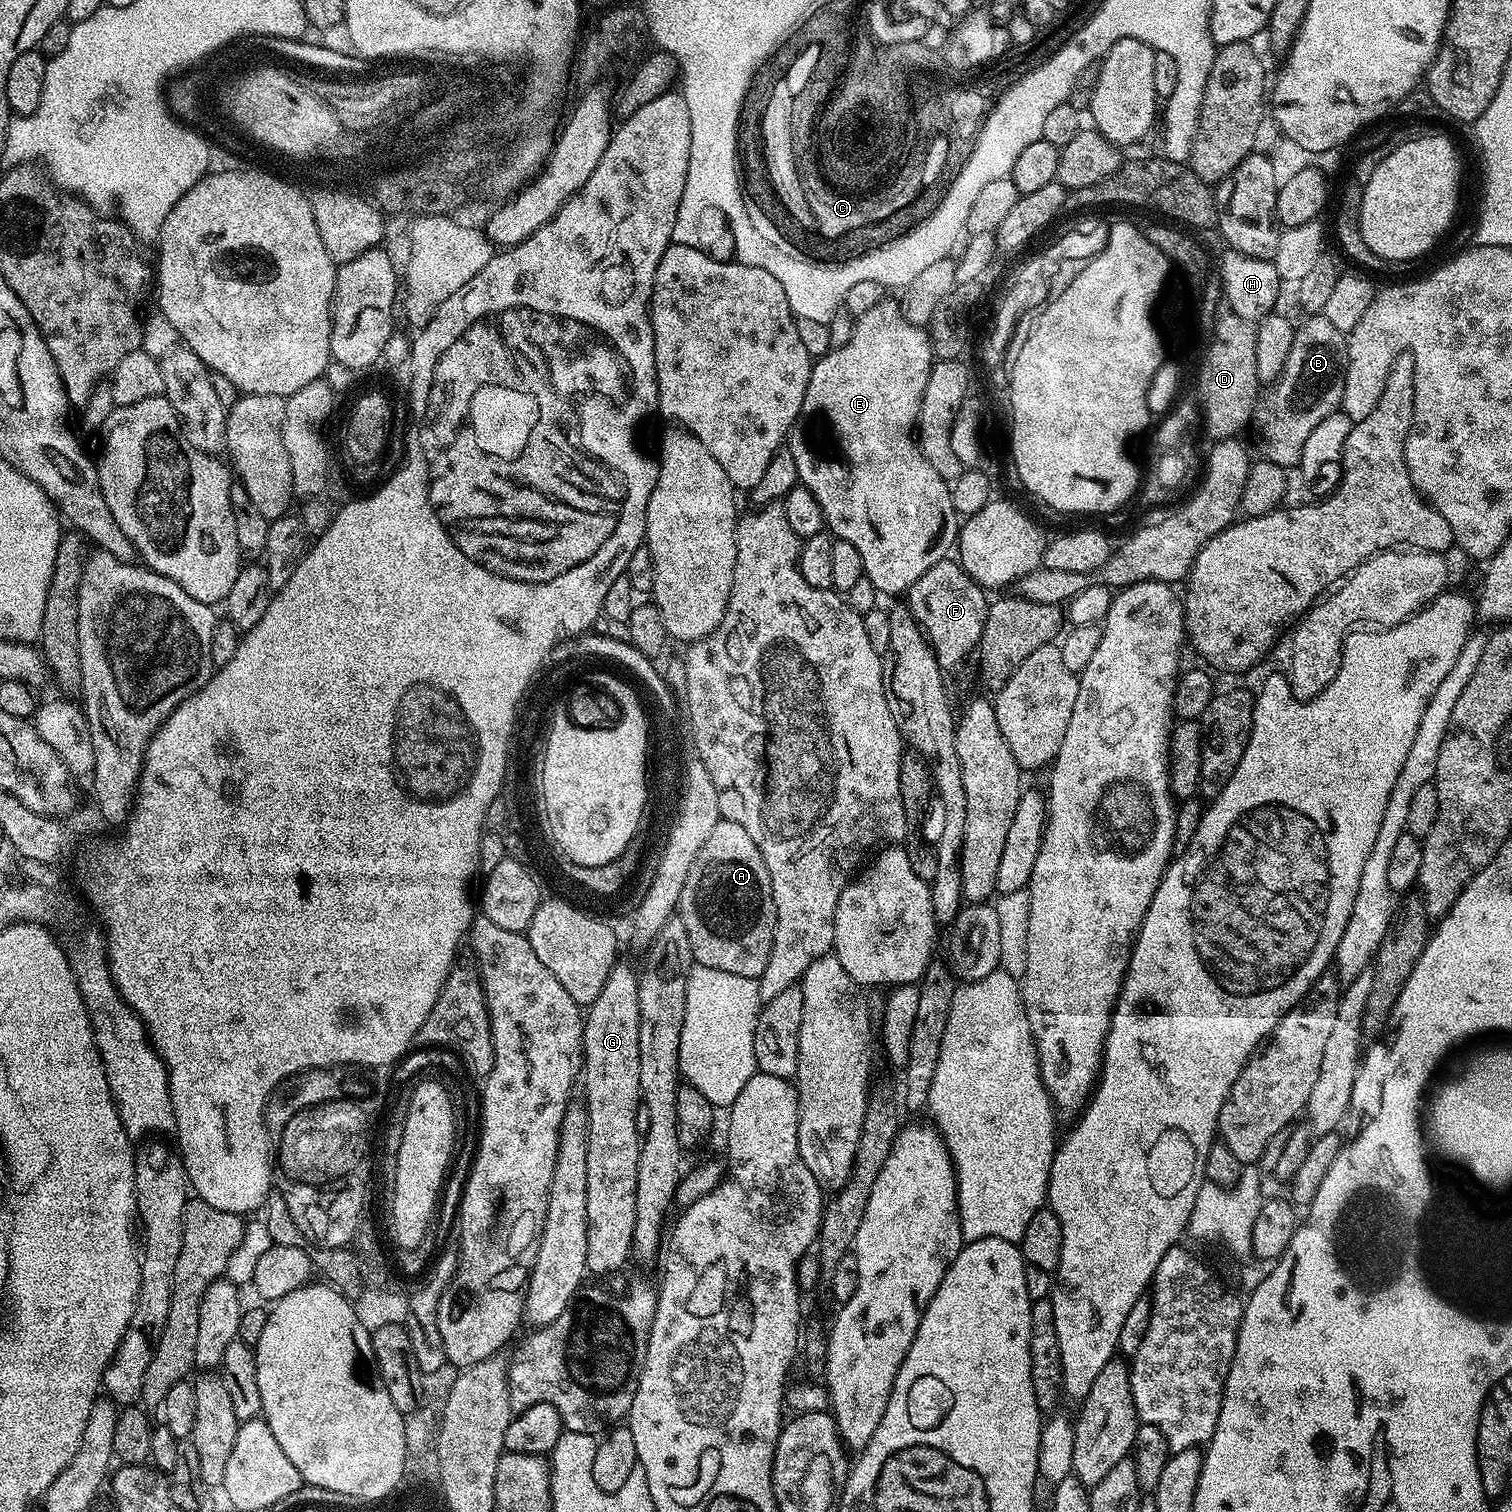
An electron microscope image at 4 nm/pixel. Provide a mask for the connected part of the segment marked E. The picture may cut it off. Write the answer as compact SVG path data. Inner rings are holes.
M885 298L881 304L874 306L871 310L866 310L866 314L855 317L852 325L852 333L850 334L850 342L846 342L846 346L841 348L833 348L832 351L827 352L826 355L819 357L812 365L812 373L810 374L810 382L806 386L806 398L802 398L802 410L798 414L795 424L792 426L790 433L790 450L794 454L794 463L798 465L798 478L800 483L806 486L806 490L810 490L810 494L814 494L814 498L818 498L818 506L822 506L822 514L824 515L824 522L827 531L831 533L835 539L845 540L850 542L850 546L854 546L858 550L858 554L862 554L862 566L864 567L864 574L870 578L870 582L874 582L877 593L888 596L896 596L899 594L907 593L909 588L914 586L914 582L918 582L918 578L922 578L922 574L926 574L926 570L930 570L930 566L934 566L939 560L945 559L949 555L948 552L953 551L954 545L958 540L958 533L962 523L961 517L957 516L954 506L950 502L950 484L942 478L942 474L938 474L938 470L934 470L934 466L930 466L930 462L924 460L923 454L920 453L920 445L917 437L914 435L916 432L916 419L920 416L920 407L922 406L922 394L926 390L926 382L930 378L930 370L934 363L932 354L932 342L928 338L928 333L919 324L911 324L907 318L901 314L899 303L895 299Z

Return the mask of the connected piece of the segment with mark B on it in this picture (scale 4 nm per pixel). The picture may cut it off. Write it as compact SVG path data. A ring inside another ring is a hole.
M1312 314L1305 320L1308 321L1297 330L1292 340L1280 389L1272 396L1276 416L1270 417L1264 428L1263 455L1286 470L1299 465L1302 446L1306 446L1306 438L1310 438L1314 426L1341 407L1348 369L1345 333L1334 330L1333 324L1323 314Z

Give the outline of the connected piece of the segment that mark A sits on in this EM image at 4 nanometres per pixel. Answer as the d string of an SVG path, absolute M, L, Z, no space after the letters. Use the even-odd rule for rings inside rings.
M721 818L710 830L706 846L698 850L694 866L686 874L678 915L690 938L693 961L699 967L726 970L726 974L738 974L738 978L760 979L776 929L774 894L766 862L762 862L754 838L738 822Z

